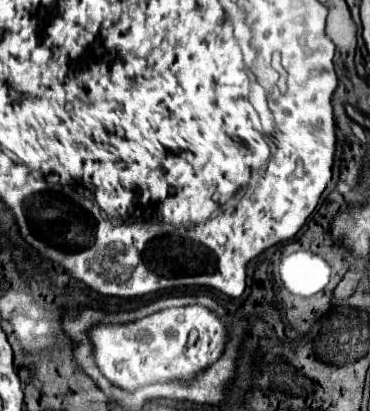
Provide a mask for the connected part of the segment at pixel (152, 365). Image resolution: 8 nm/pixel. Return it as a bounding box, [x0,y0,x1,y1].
[90,306,226,390]

